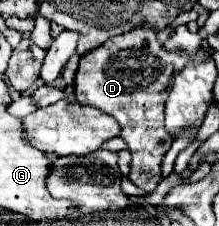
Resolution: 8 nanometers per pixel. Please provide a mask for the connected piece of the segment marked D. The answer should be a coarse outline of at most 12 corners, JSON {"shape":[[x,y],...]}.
{"shape":[[156,29],[80,57],[74,95],[120,123],[130,181],[152,193],[172,145]]}

